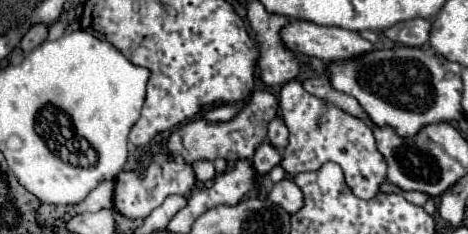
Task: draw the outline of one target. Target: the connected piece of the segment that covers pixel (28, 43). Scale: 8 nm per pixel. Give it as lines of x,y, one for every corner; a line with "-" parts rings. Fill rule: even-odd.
33,25
33,27
27,31
27,35
21,39
19,47
21,47
25,53
29,53
29,51
33,51
35,47
39,47
39,45
45,41
45,37
47,37
47,25

